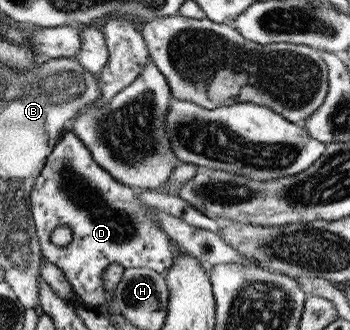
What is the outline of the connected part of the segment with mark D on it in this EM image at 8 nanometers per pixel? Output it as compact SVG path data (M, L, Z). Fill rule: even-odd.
M63 130L61 132L59 140L46 157L40 173L34 180L29 200L41 258L56 266L65 276L70 283L75 304L95 308L110 300L110 295L102 283L102 272L106 270L108 264L118 264L124 269L146 267L164 275L179 254L180 249L177 243L154 223L150 207L140 203L136 192L138 190L119 184L112 176L101 170L92 160L84 144L71 131ZM60 225L66 225L72 230L71 244L56 248L48 242L48 236L56 226Z

